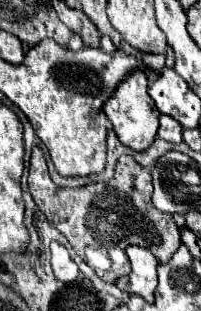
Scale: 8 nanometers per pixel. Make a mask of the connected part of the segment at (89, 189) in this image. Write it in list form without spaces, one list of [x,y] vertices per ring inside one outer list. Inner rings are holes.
[[[36,146],[32,148],[30,158],[28,188],[48,222],[68,238],[72,248],[86,260],[88,266],[92,266],[92,270],[104,282],[114,282],[130,272],[126,248],[132,244],[150,250],[160,264],[168,262],[182,244],[180,230],[174,224],[172,214],[160,212],[150,200],[150,172],[140,166],[132,156],[120,156],[120,160],[116,162],[116,174],[108,182],[88,184],[82,188],[62,188],[50,180],[44,152]]]

